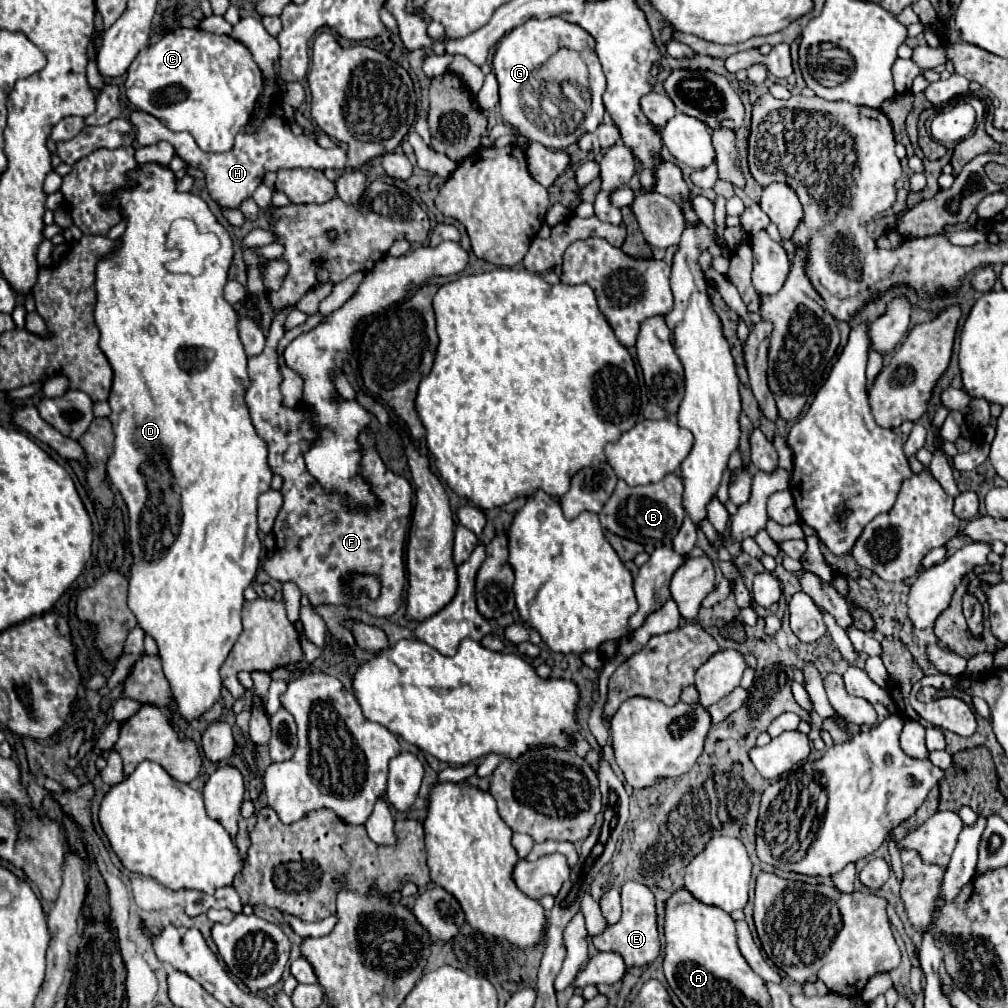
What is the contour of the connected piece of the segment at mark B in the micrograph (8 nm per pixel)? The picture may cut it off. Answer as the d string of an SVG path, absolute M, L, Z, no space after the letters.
M668 474L660 482L646 486L628 486L624 480L618 480L614 494L600 512L600 522L610 532L644 546L668 546L680 530L686 514L682 506L682 492L684 486L678 474Z

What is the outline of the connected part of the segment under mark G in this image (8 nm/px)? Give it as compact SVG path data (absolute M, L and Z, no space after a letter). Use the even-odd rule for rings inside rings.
M556 16L548 20L532 18L506 34L498 42L496 54L492 58L504 122L512 124L520 134L528 136L530 142L540 142L546 148L566 148L576 142L584 132L590 132L596 124L600 124L602 116L592 112L592 104L602 102L606 80L594 52L594 44L594 38L584 28ZM558 48L572 48L580 52L584 68L580 68L578 78L572 78L568 72L558 72L556 76L556 70L550 72L550 68L542 68L542 64L554 52L558 52Z

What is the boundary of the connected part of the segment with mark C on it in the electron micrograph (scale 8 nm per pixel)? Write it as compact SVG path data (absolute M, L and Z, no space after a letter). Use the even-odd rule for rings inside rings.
M174 26L160 42L140 50L126 76L126 96L138 110L156 116L174 132L190 132L206 152L232 148L264 84L258 64L242 42L184 26Z

